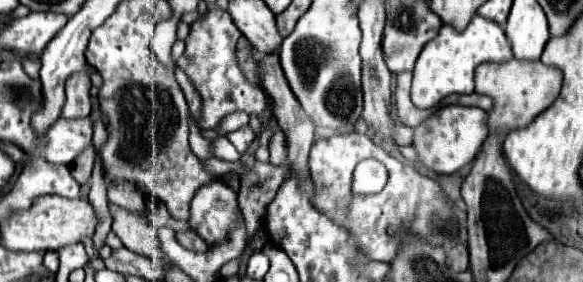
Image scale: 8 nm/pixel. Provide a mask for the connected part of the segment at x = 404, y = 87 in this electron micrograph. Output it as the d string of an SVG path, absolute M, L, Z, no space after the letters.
M402 72L396 78L396 118L398 122L406 124L406 126L416 126L420 124L424 118L430 116L430 110L420 110L412 104L410 100L410 80L412 80L412 72Z

